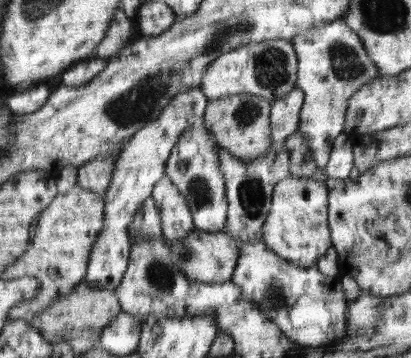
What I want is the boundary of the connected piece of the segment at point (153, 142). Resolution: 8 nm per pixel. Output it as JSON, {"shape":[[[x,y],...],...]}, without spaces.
{"shape":[[[199,87],[178,92],[163,107],[158,118],[134,132],[125,146],[120,148],[114,162],[114,175],[105,194],[102,230],[87,261],[85,282],[87,286],[114,290],[126,272],[129,262],[130,244],[127,240],[128,226],[134,220],[135,211],[149,198],[159,178],[164,176],[166,160],[171,154],[179,135],[191,125],[199,123],[208,99]]]}

